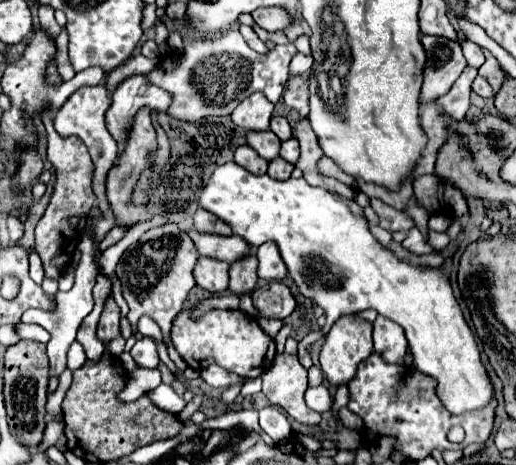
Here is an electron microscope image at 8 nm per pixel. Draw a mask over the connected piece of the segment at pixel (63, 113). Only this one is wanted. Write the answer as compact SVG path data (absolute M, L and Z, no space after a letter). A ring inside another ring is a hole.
M91 86L91 88L79 88L55 114L53 118L53 124L55 124L55 130L67 138L67 136L79 136L85 146L89 148L89 154L91 160L94 164L94 173L93 173L93 191L94 194L99 200L99 206L101 206L101 212L107 216L107 218L113 218L113 212L107 204L106 198L106 187L105 187L105 176L117 156L117 142L113 140L113 136L109 134L107 126L105 126L105 112L111 104L111 98L105 90L105 86Z

